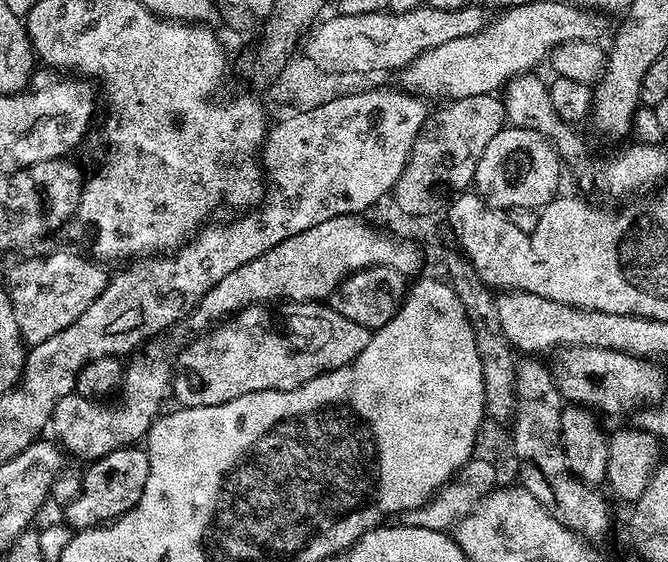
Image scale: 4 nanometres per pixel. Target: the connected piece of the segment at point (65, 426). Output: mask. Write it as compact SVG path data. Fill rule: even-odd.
M153 338L131 353L124 369L124 383L109 408L99 399L75 394L62 398L54 406L50 432L69 457L77 456L83 462L96 461L119 448L139 445L147 437L150 426L165 411L164 403L172 396L174 352L162 341Z

